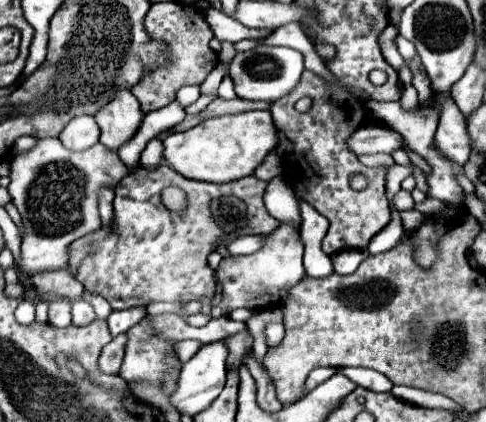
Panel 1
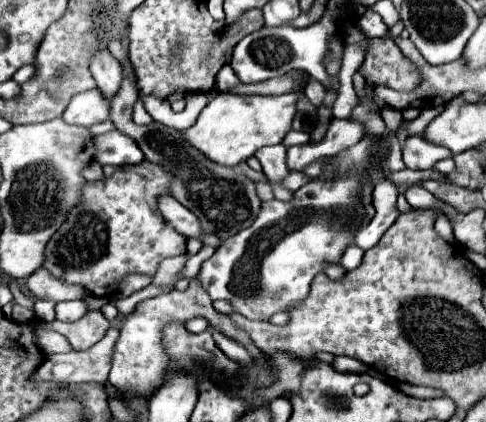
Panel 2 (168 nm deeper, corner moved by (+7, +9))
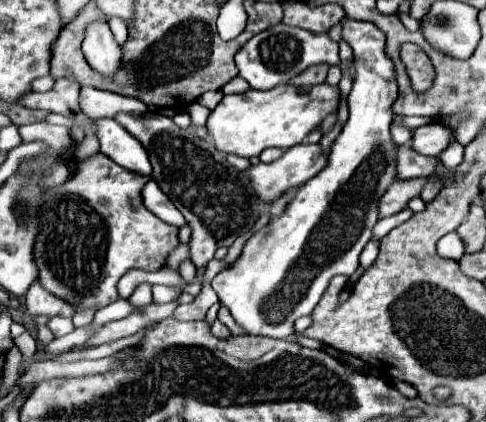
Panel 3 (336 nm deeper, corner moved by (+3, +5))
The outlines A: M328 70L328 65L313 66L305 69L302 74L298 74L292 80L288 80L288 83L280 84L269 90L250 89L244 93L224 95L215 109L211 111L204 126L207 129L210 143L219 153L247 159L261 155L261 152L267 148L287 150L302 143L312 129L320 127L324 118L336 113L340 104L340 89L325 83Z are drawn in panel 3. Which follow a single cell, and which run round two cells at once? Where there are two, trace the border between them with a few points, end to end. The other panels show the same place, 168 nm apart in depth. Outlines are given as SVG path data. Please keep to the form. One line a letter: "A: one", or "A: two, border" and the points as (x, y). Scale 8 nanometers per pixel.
A: two, border (324, 83), (318, 83), (306, 88), (287, 84)

